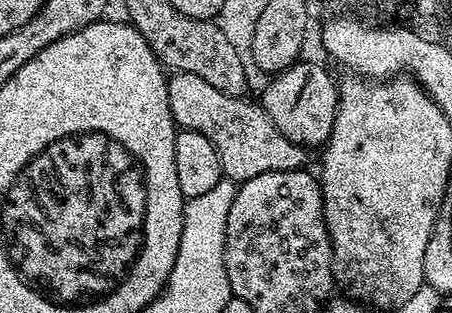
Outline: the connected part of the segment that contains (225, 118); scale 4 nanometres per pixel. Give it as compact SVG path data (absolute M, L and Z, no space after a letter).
M172 73L167 80L171 119L176 127L201 132L213 148L217 148L217 156L221 160L224 179L236 184L253 180L253 176L261 176L265 172L285 172L301 170L308 164L308 147L297 144L285 136L269 120L262 105L247 102L246 97L234 98L221 92L213 84L201 80L201 76Z

